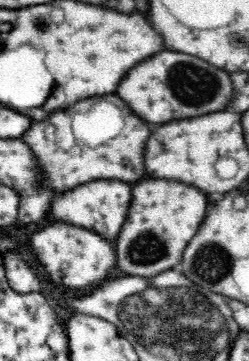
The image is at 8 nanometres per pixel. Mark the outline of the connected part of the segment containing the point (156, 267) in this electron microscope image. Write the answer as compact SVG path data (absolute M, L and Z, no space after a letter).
M145 179L133 187L129 217L113 241L122 275L153 277L181 264L185 247L197 233L210 209L205 191L167 179Z

